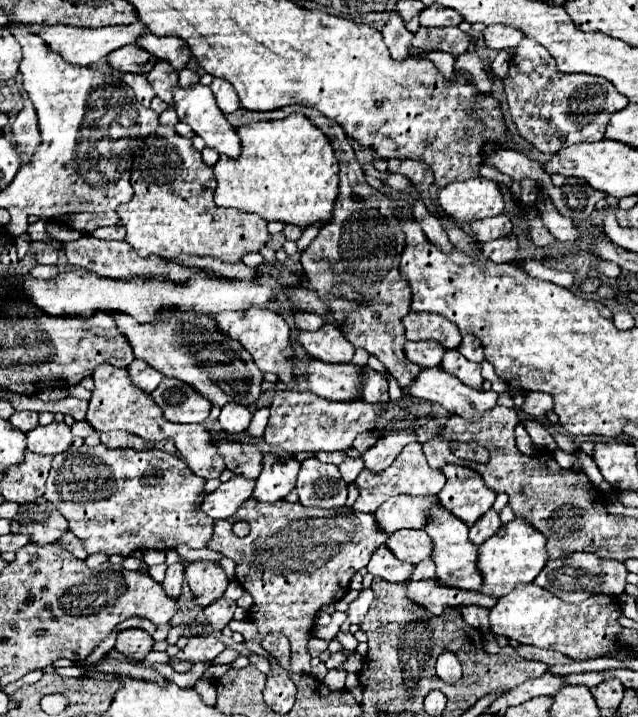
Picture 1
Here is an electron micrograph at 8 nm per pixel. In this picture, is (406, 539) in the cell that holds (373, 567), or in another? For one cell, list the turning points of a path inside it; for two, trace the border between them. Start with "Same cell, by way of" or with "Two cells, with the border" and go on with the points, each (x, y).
Two cells, with the border (386, 545), (389, 547), (389, 550), (393, 552), (395, 556), (397, 556), (399, 560), (404, 560), (406, 563), (413, 565)

